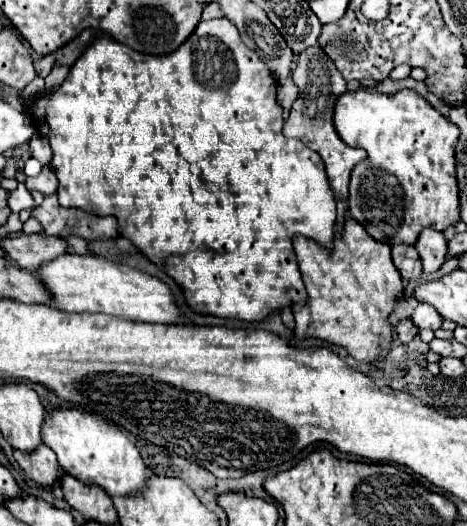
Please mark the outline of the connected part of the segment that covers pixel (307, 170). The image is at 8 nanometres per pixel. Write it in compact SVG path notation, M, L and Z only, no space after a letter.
M227 18L217 20L201 20L189 40L181 44L175 52L163 56L151 56L131 50L121 42L101 34L97 36L85 52L71 66L65 82L43 96L19 96L23 108L29 108L31 118L35 122L35 130L49 138L53 160L51 166L59 180L59 202L65 208L81 208L97 216L113 214L119 220L119 234L129 238L151 262L161 266L177 284L187 292L187 304L201 314L215 314L221 318L237 318L237 320L263 320L269 312L279 312L283 306L291 306L293 302L305 302L305 288L297 268L295 252L291 246L291 238L295 234L303 234L307 238L317 240L321 246L327 246L333 240L333 224L335 224L335 198L333 190L327 182L327 174L323 168L323 160L317 152L307 148L299 138L283 136L283 108L275 98L277 82L267 70L267 66L259 60L259 56L247 48L237 32L237 26Z

